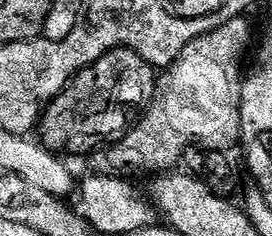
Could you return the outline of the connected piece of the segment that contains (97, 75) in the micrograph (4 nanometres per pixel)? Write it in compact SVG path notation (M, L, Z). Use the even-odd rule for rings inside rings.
M111 52L86 66L74 77L74 81L58 94L41 115L41 145L55 152L62 150L93 151L101 138L121 135L127 129L126 106L142 98L142 82L130 71L131 55ZM70 118L70 120L68 120ZM95 145L95 146L94 146ZM94 146L94 147L93 147Z

